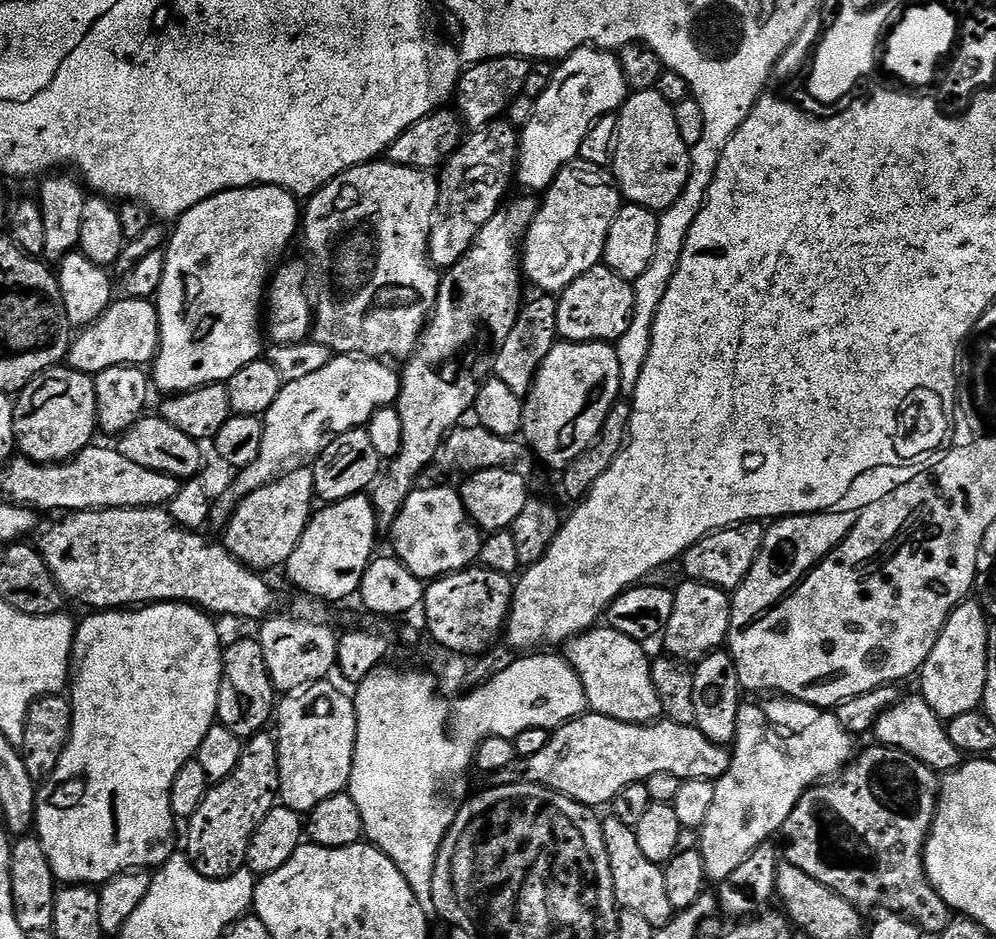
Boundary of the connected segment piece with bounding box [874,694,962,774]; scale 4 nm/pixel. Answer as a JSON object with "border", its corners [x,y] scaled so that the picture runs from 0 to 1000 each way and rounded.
{"border":[[[923,739],[905,740],[898,752],[891,754],[880,767],[879,784],[881,793],[918,803],[918,807],[934,816],[941,824],[951,824],[957,818],[963,818],[966,813],[966,802],[954,788],[951,770],[942,760],[938,760],[938,756],[934,756],[934,748],[930,748]]]}

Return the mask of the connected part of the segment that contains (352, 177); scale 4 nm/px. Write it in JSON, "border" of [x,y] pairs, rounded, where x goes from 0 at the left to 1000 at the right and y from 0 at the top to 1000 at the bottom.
{"border":[[[379,168],[368,175],[360,175],[343,185],[339,185],[330,196],[324,196],[320,204],[308,210],[303,222],[303,256],[309,267],[308,280],[315,295],[315,340],[313,342],[312,361],[333,372],[342,379],[364,379],[366,381],[389,381],[391,384],[409,384],[410,380],[422,367],[422,357],[430,345],[430,339],[438,328],[438,318],[444,297],[443,291],[430,273],[430,255],[434,244],[434,233],[440,219],[442,193],[433,182],[424,179],[409,179],[395,175],[386,168]]]}

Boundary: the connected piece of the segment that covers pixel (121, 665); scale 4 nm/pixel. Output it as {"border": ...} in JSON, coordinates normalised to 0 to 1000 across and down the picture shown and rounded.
{"border":[[[166,641],[146,643],[132,650],[96,650],[76,666],[76,678],[72,682],[72,706],[70,708],[70,744],[72,748],[72,781],[66,794],[66,803],[58,812],[54,824],[39,836],[36,845],[35,889],[40,891],[50,914],[50,922],[61,942],[86,941],[102,944],[107,937],[113,937],[118,931],[134,927],[159,927],[167,917],[178,911],[177,881],[179,874],[171,858],[171,841],[179,820],[194,808],[207,786],[207,777],[218,770],[219,739],[221,723],[225,717],[225,690],[221,686],[221,673],[217,670],[218,661],[210,653],[195,643],[184,641]]]}

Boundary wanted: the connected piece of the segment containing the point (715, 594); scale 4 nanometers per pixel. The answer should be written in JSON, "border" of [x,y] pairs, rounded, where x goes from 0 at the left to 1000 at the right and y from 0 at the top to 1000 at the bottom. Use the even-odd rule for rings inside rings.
{"border":[[[688,617],[687,623],[677,630],[677,650],[673,654],[673,662],[665,674],[667,682],[666,693],[673,699],[680,699],[683,703],[698,705],[709,696],[720,693],[730,683],[735,657],[735,641],[732,632],[725,626],[718,626],[716,622],[706,622],[700,618]]]}

